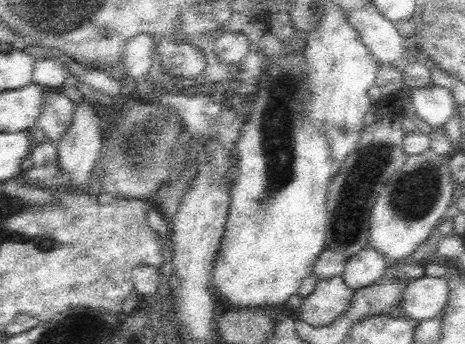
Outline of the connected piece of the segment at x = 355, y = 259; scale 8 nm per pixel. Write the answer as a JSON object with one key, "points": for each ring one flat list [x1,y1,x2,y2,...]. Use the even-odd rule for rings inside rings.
{"points":[[369,247,347,260,342,279,350,288,356,290,374,284,392,266,393,263,382,253]]}

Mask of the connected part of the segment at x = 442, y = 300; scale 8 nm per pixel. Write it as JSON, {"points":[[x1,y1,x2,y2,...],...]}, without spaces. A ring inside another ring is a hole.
{"points":[[422,276,408,283,401,294,399,309,413,323,439,318,449,302,447,278]]}

